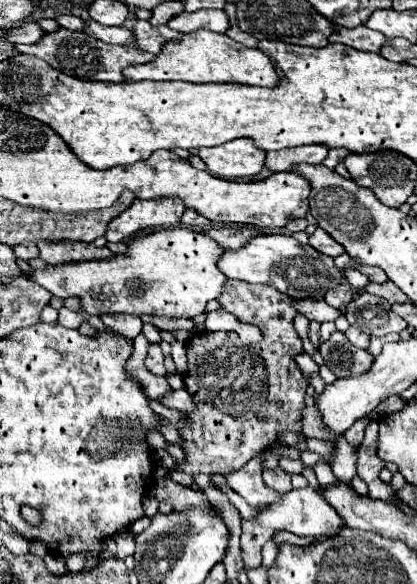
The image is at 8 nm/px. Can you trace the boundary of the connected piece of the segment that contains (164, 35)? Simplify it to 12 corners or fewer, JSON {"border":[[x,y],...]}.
{"border":[[133,25],[135,47],[159,53],[163,43],[181,37],[167,25]]}

